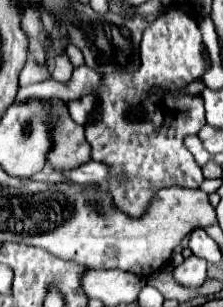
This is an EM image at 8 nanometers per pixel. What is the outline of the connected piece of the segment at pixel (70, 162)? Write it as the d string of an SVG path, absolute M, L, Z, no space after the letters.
M48 98L50 114L54 114L54 122L50 122L50 132L54 146L50 154L46 154L46 164L56 170L78 168L90 158L90 144L84 138L84 126L76 124L70 114L66 114L66 102L60 98Z

